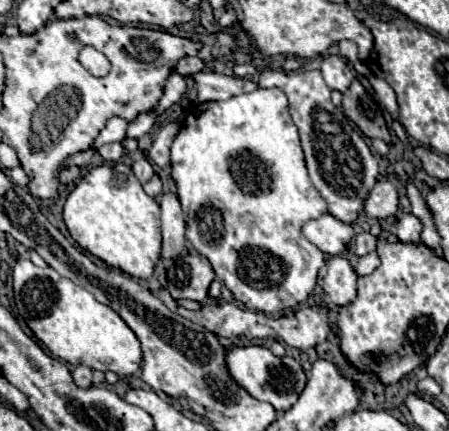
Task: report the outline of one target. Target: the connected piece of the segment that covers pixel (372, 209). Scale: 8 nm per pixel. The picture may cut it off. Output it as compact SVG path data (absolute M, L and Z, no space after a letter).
M378 181L370 191L364 211L372 219L388 219L398 211L398 191L390 181Z

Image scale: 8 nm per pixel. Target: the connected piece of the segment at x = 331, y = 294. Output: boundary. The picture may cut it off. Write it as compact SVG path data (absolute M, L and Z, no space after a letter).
M338 255L328 261L328 273L322 279L322 289L330 303L342 307L356 299L356 281L358 275L350 267L348 259Z

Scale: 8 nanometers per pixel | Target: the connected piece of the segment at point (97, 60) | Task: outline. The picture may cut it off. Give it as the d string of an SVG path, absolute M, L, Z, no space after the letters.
M86 46L80 51L80 61L96 77L104 77L110 71L108 59L91 46Z

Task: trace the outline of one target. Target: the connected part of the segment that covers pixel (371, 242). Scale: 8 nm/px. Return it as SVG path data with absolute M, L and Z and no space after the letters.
M358 233L356 237L354 237L354 253L358 255L358 257L364 257L364 255L368 255L368 253L372 253L374 249L376 249L376 237L374 235L370 235L370 233Z

